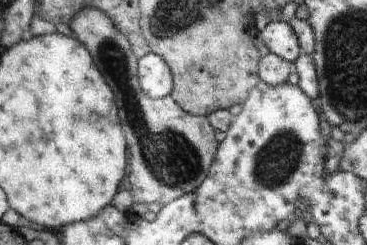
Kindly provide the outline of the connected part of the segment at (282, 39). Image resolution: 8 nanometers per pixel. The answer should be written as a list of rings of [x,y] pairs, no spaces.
[[[269,21],[261,32],[261,38],[270,52],[294,63],[300,56],[300,46],[297,36],[287,22]]]

